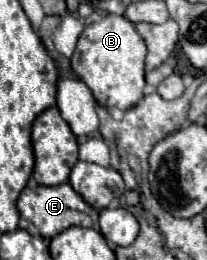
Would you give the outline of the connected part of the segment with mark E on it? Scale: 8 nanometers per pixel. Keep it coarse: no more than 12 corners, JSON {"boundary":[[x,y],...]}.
{"boundary":[[69,184],[25,188],[18,227],[53,238],[99,216]]}

